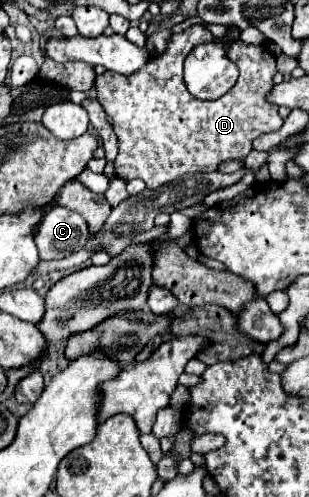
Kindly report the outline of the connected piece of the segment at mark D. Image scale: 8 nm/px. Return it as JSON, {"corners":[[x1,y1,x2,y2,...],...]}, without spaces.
{"corners":[[193,24,187,30,173,34,165,52,159,56,151,56,141,70,123,76,123,74,111,74,105,72,97,76,95,88,99,94,99,102,105,110,105,114,111,118,111,124,115,128,115,134,119,138,119,154,115,158,115,174,117,178,129,182,133,178,143,178,147,188,159,188,177,176,189,174,189,172,215,172,217,166,225,160,245,160,245,156,251,152,251,142,267,132,277,130,283,124,283,118,279,116,277,108,271,108,267,102,267,94,273,88,273,76,275,76,275,56,267,52,263,46,251,46,243,44,241,40,233,42,229,46,229,58,239,68,239,80,237,84,223,96,213,102,197,100,187,92,183,80,184,60,194,46,213,40,211,32,207,32,203,26]]}

